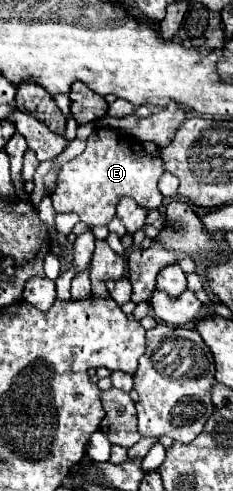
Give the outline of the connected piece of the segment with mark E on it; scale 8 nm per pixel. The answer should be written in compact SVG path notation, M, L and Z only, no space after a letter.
M96 127L87 138L85 150L61 166L59 184L51 200L57 212L75 212L87 226L105 226L113 220L121 196L131 196L137 204L149 210L159 208L163 194L159 192L157 182L163 172L161 150L149 154L135 138L105 127L97 130Z

